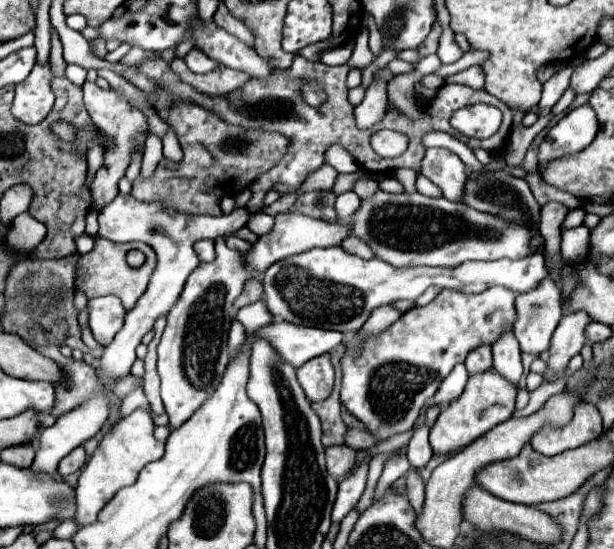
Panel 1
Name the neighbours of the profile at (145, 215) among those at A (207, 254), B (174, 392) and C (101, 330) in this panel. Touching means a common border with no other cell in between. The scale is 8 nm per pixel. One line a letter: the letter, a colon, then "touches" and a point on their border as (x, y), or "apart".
A: touches (194, 249)
B: touches (182, 289)
C: touches (118, 331)

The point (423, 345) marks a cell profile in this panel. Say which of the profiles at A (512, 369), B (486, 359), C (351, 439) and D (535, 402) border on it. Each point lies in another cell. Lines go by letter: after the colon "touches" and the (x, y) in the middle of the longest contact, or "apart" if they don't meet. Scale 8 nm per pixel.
A: touches (500, 336)
B: touches (473, 350)
C: touches (372, 434)
D: apart

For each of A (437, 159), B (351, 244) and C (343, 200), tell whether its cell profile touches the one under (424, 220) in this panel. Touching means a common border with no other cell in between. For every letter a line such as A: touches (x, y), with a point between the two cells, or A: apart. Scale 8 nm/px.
A: touches (450, 200)
B: touches (364, 242)
C: touches (354, 212)

